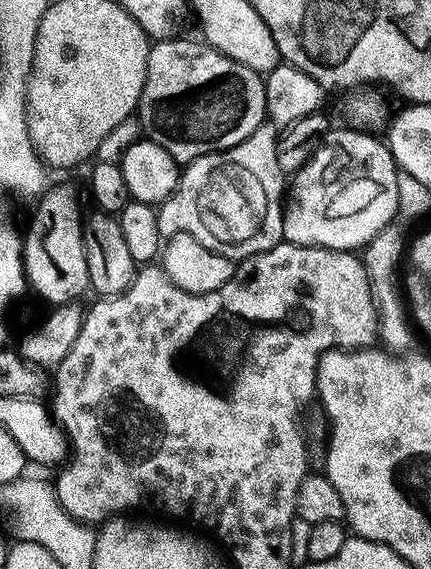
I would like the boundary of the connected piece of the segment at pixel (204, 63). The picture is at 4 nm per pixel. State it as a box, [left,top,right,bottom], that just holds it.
[135,39,267,166]

